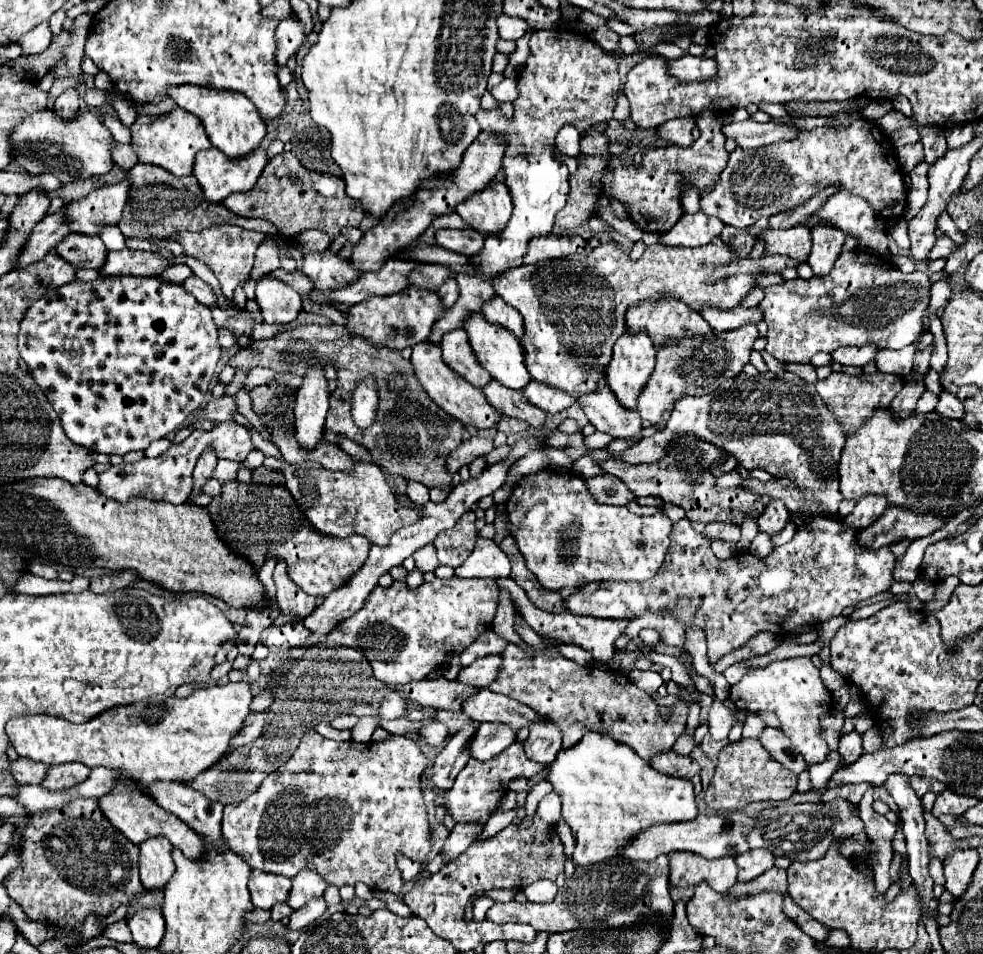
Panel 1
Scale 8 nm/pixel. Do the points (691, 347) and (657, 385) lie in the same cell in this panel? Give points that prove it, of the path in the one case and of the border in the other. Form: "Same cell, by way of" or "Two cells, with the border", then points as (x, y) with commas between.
Same cell, by way of (662, 364), (654, 384)

